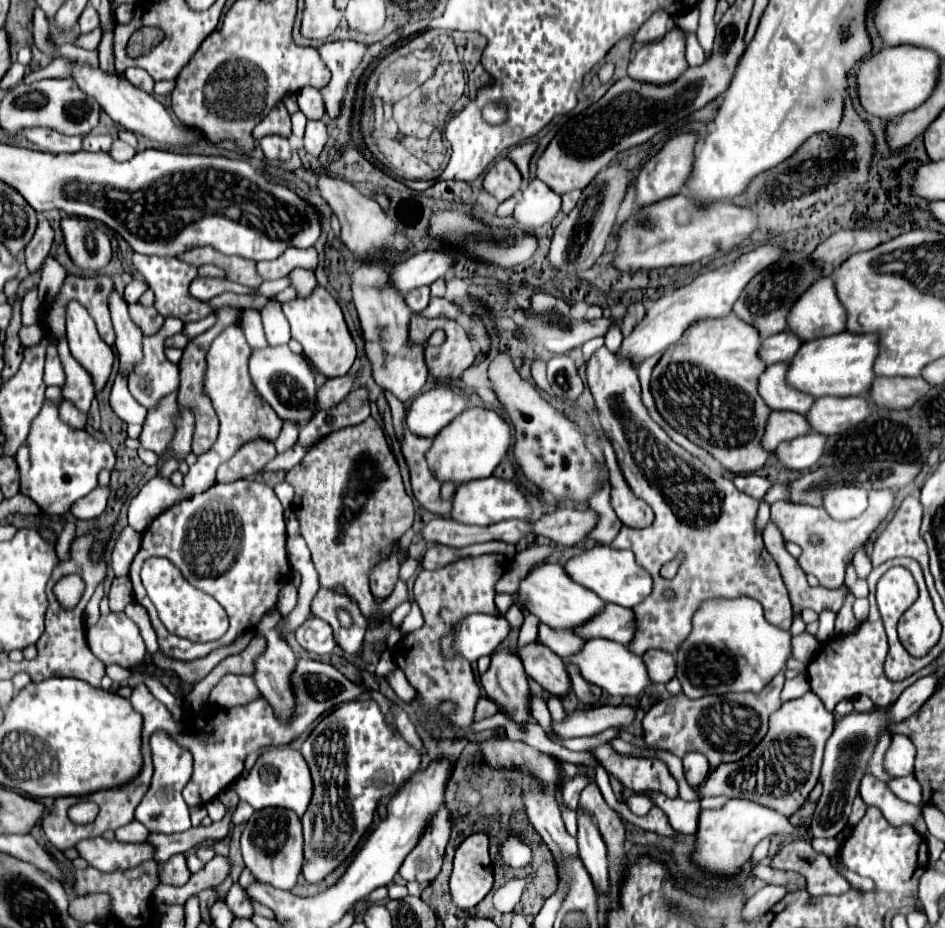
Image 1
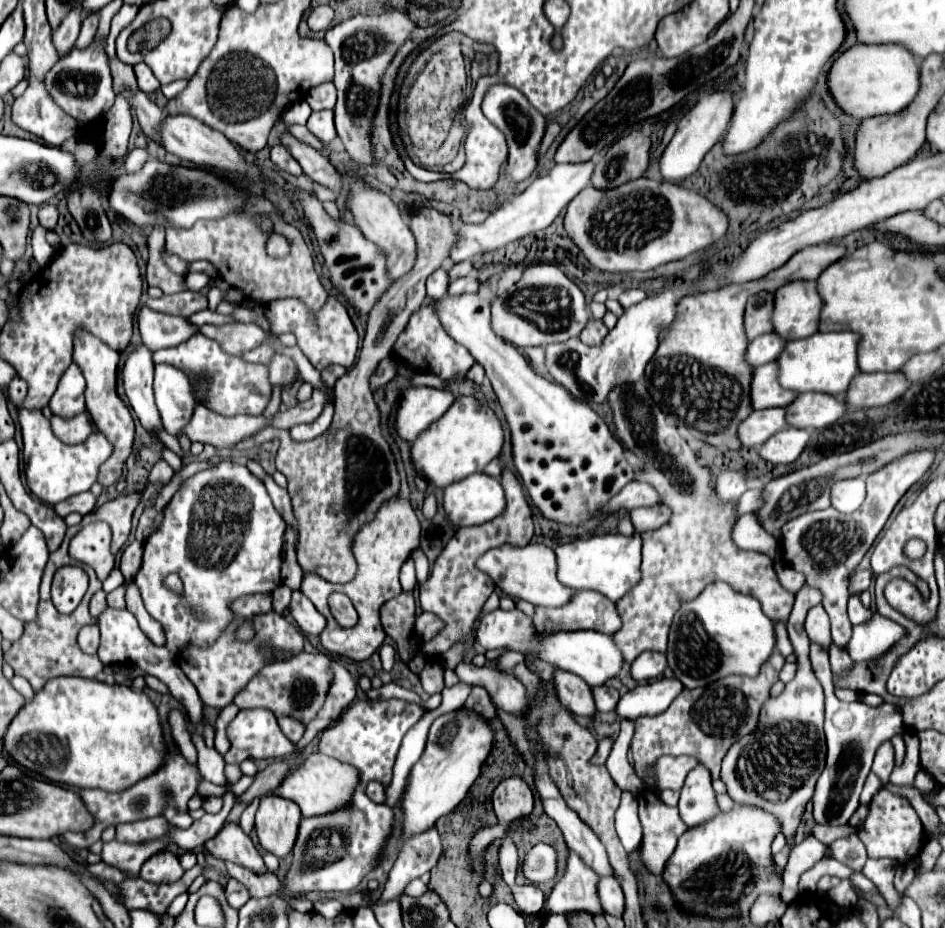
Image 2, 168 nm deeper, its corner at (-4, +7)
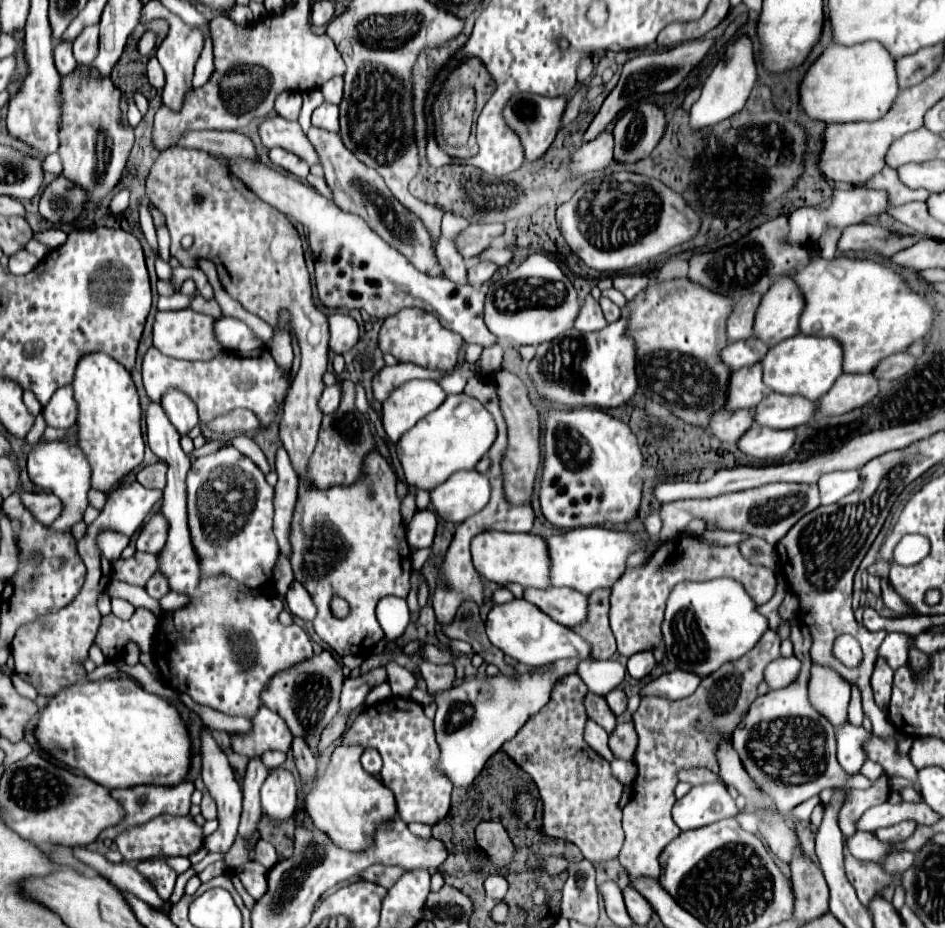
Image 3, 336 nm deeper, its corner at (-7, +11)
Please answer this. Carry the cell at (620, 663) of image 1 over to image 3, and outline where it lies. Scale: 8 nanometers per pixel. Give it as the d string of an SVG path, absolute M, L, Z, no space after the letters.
M513 599L511 603L505 603L505 605L493 605L485 621L485 631L489 641L497 649L501 649L513 661L519 661L525 665L539 667L545 663L553 663L557 659L567 659L567 657L589 659L587 641L583 641L579 635L575 635L567 627L549 619L541 609L537 609L525 599Z

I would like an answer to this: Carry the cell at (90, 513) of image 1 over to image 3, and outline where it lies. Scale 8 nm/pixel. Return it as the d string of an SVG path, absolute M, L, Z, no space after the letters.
M23 491L23 505L31 509L31 515L37 521L43 521L43 525L53 523L61 513L61 501L53 493L27 493Z

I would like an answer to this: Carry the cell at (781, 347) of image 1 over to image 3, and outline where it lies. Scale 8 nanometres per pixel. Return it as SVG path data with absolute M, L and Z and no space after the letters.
M751 337L751 339L745 339L745 341L729 343L721 351L721 357L723 357L723 363L731 365L731 369L735 371L735 369L753 365L753 363L759 363L767 351L769 351L769 347L765 343Z

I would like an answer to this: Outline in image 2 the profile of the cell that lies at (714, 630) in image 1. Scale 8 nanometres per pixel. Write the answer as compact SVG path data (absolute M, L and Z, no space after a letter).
M712 583L674 615L666 657L678 681L686 689L696 689L726 675L756 677L774 649L774 623L762 613L760 601L752 595L736 593L726 583Z

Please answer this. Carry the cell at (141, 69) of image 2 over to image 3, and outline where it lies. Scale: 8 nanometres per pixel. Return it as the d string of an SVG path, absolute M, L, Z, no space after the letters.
M157 57L149 59L149 63L147 63L147 77L149 77L149 83L155 89L163 89L163 85L165 85L165 73L163 73Z

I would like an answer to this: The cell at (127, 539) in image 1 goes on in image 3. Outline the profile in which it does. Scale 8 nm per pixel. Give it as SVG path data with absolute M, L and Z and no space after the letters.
M135 553L131 559L117 559L113 563L113 577L131 585L145 587L157 571L157 557L149 553Z

